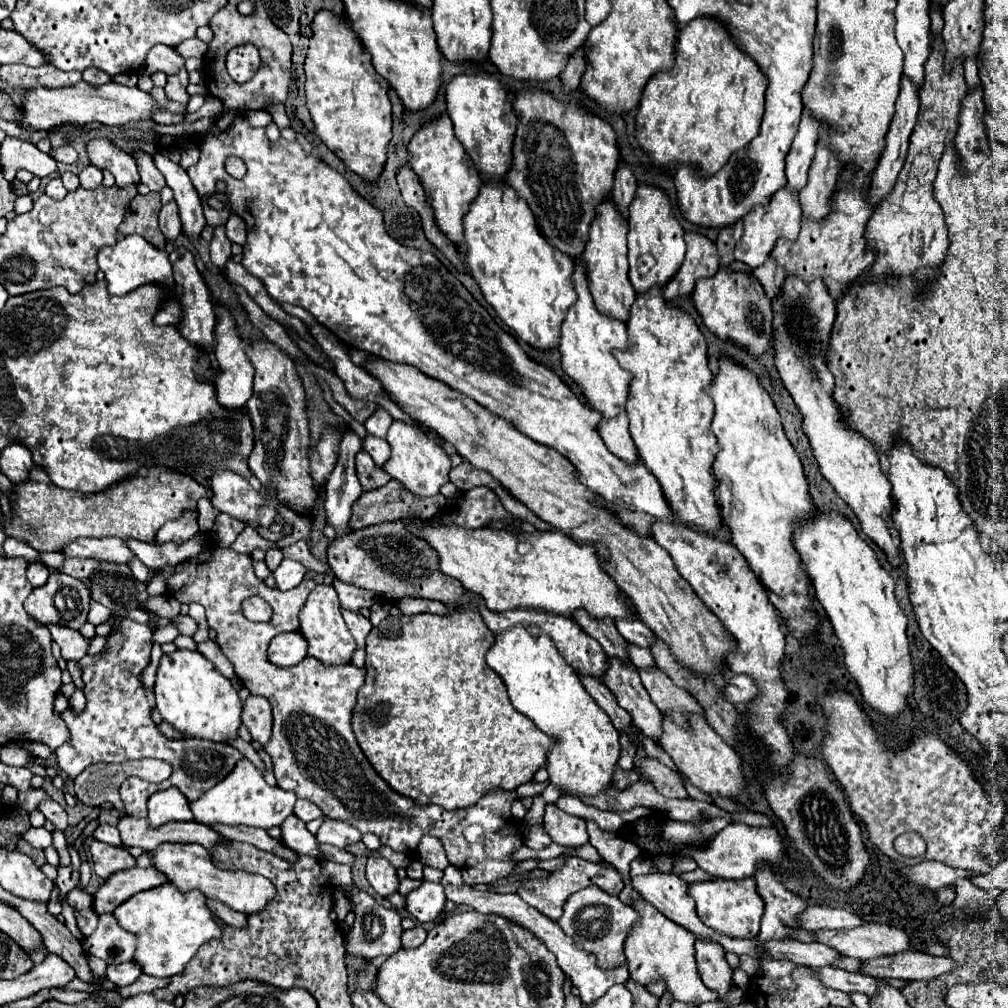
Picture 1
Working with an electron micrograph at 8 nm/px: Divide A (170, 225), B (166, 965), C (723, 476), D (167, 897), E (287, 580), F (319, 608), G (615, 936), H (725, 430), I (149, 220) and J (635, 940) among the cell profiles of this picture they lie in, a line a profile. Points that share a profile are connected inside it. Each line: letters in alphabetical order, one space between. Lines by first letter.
A
B D
C H
E
F
G
I
J

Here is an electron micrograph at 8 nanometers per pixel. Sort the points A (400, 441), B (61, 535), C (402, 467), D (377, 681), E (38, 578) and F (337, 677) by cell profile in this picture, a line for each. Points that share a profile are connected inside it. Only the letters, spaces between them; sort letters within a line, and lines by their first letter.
A C
B
D
E
F

